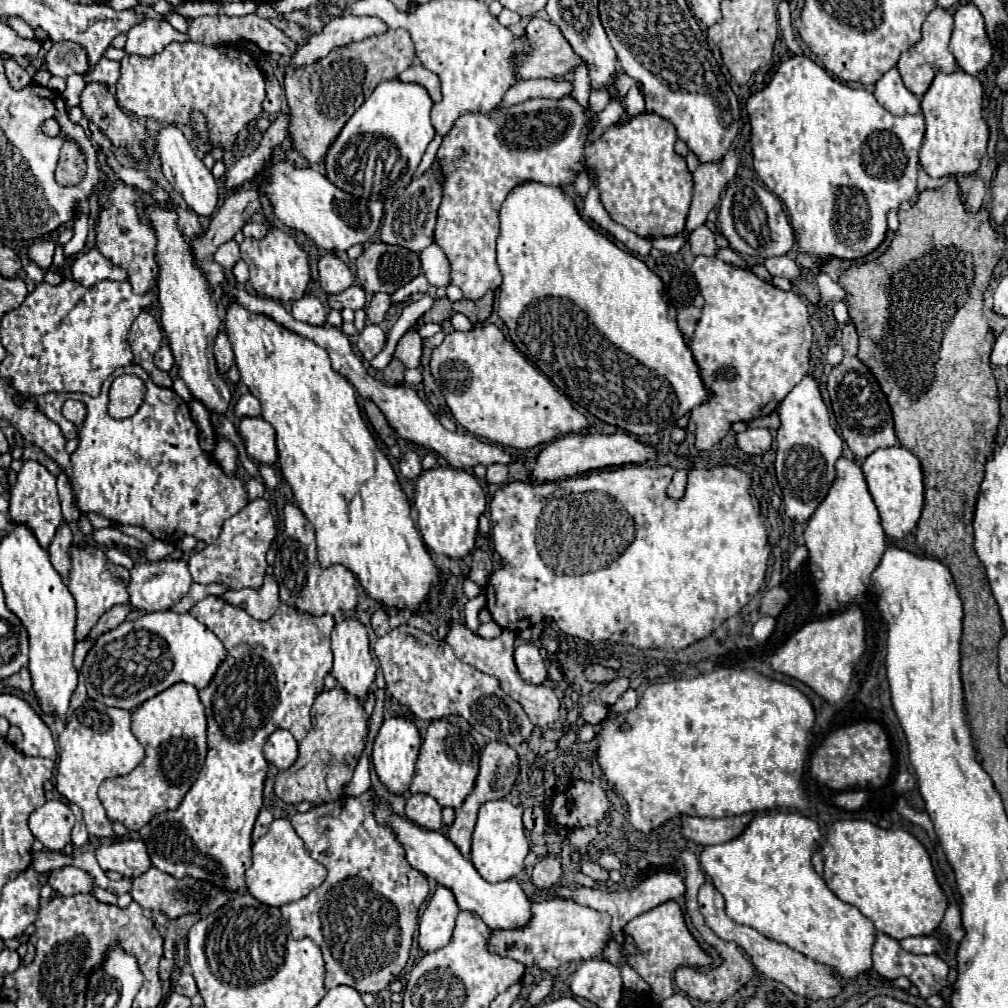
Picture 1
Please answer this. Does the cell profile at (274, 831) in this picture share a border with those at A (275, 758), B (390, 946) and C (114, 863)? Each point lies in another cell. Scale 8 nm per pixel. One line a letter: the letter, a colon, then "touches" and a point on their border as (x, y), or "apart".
A: apart
B: touches (313, 859)
C: apart

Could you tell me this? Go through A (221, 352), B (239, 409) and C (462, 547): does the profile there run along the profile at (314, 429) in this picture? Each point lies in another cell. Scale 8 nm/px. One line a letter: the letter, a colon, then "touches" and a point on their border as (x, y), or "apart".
A: touches (231, 344)
B: touches (257, 399)
C: touches (421, 534)

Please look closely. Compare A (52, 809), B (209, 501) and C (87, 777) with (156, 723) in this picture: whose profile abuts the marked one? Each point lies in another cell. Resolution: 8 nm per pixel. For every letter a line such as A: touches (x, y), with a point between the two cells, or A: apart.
A: apart
B: apart
C: touches (123, 774)

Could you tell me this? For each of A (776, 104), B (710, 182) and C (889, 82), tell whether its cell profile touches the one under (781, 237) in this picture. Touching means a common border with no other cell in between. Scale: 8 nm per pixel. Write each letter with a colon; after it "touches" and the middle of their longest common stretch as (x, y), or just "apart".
A: touches (780, 200)
B: touches (724, 189)
C: apart

